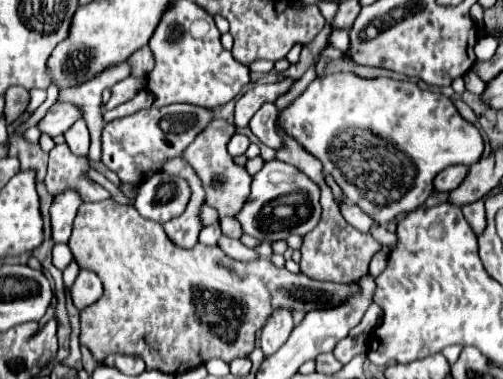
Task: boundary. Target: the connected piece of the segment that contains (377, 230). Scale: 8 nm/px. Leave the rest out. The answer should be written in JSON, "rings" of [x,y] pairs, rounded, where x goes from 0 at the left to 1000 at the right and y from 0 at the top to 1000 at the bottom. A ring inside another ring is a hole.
{"rings":[[[742,588],[742,594],[738,594],[738,604],[734,604],[734,615],[738,615],[738,620],[742,620],[757,646],[773,646],[773,652],[777,652],[777,646],[785,646],[785,631],[789,631],[789,625],[785,625],[785,615],[773,615],[761,594]]]}

